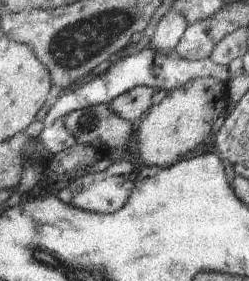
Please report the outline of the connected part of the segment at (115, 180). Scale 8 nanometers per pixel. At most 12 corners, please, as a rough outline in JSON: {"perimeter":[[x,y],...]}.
{"perimeter":[[130,161],[70,182],[70,205],[120,211],[138,179]]}

